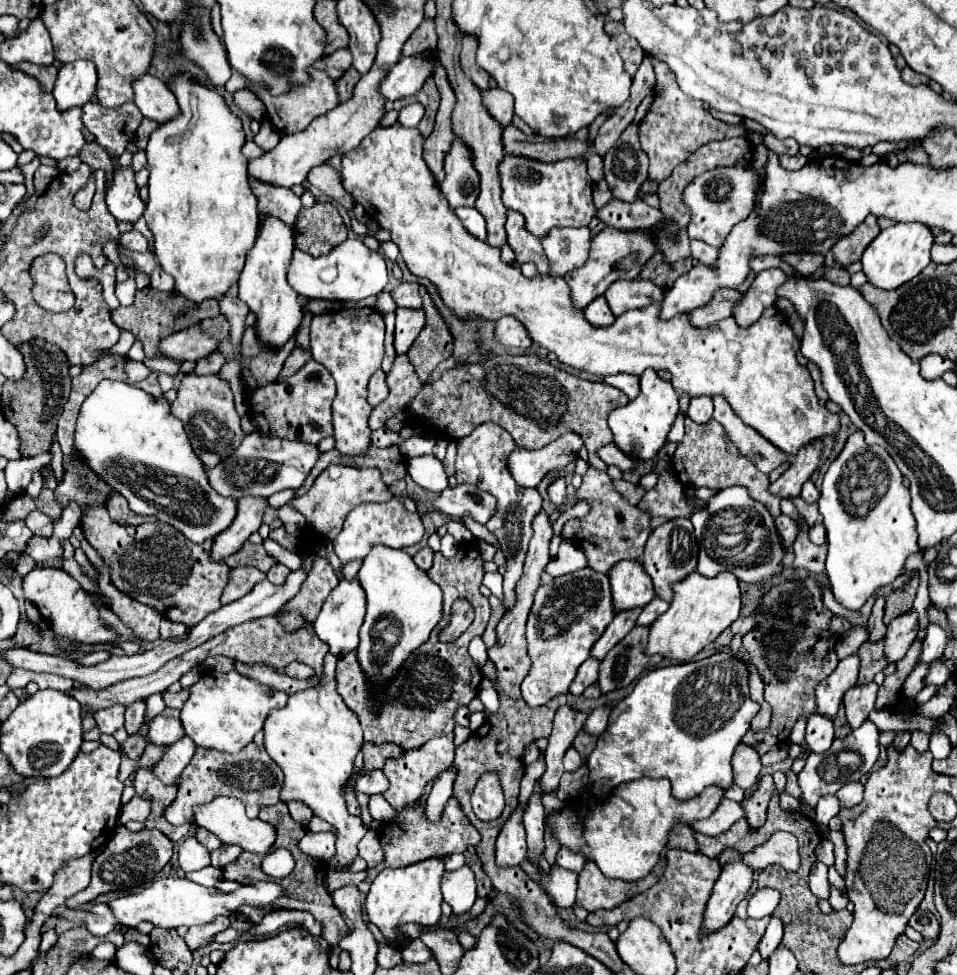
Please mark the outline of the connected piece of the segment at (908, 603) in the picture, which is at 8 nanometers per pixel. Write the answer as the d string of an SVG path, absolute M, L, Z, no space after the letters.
M913 576L903 588L885 596L885 616L883 616L885 624L889 624L893 618L897 618L897 616L901 616L913 608L917 584L919 584L919 576Z

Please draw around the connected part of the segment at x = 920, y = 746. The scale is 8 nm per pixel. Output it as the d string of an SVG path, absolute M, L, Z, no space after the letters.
M913 730L911 732L911 746L917 752L927 752L929 750L929 734L925 734L921 730Z

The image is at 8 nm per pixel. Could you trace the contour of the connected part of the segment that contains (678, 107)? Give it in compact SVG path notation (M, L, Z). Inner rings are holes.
M655 62L655 74L657 74L657 84L653 94L653 104L639 124L639 144L643 152L649 156L649 178L655 182L663 182L667 176L671 176L673 168L683 160L687 160L699 146L711 140L741 136L745 134L745 126L729 126L723 124L721 120L715 120L703 108L701 100L695 100L685 92L681 92L673 72L665 62Z

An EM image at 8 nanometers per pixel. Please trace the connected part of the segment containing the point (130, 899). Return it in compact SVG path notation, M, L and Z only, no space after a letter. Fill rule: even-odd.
M161 878L145 888L141 894L121 896L107 902L115 920L123 928L137 928L139 922L151 922L155 928L179 928L179 926L197 926L215 920L215 916L231 916L239 906L267 906L283 896L283 888L275 882L257 882L255 886L243 886L231 894L221 894L215 888L205 888L187 878Z

